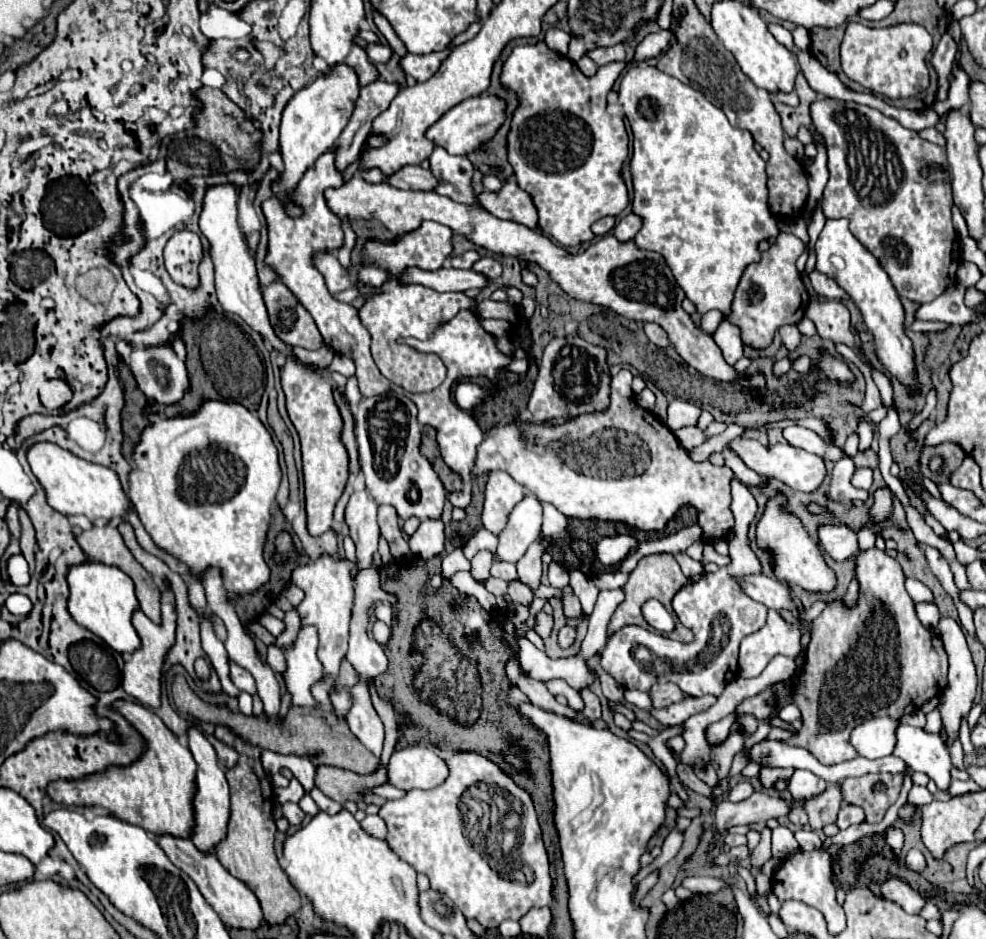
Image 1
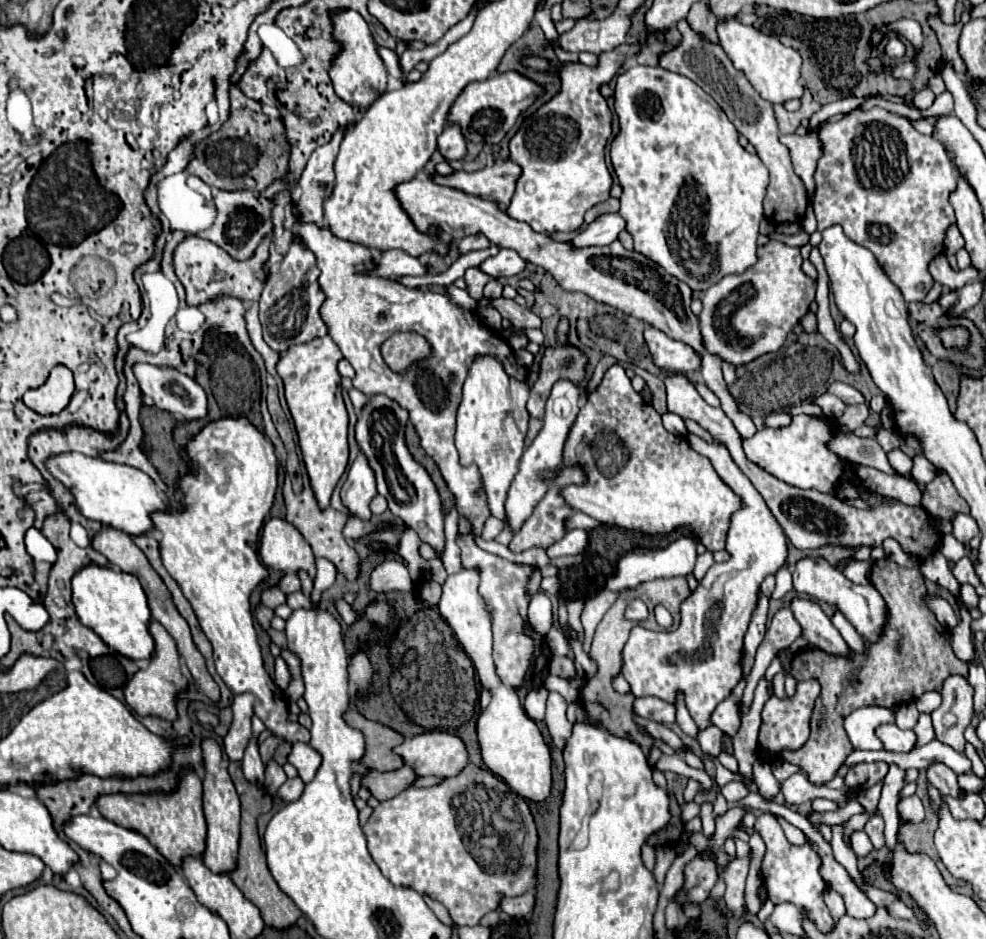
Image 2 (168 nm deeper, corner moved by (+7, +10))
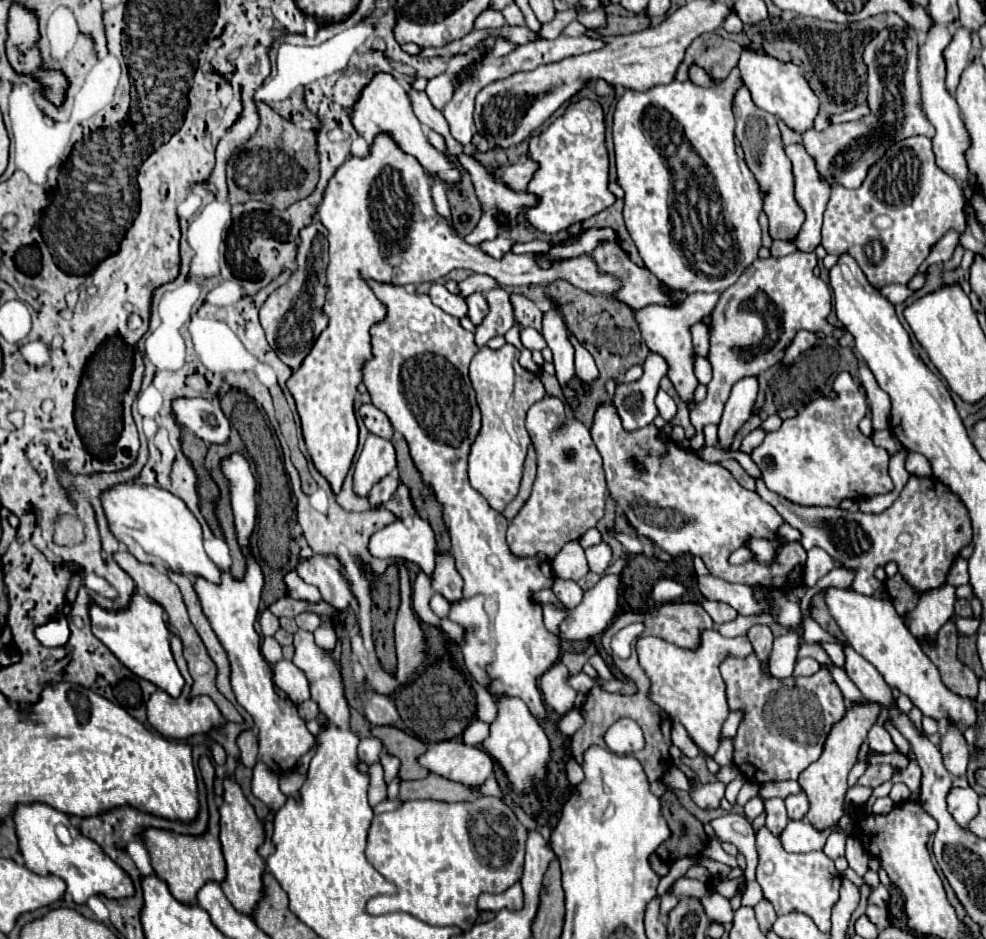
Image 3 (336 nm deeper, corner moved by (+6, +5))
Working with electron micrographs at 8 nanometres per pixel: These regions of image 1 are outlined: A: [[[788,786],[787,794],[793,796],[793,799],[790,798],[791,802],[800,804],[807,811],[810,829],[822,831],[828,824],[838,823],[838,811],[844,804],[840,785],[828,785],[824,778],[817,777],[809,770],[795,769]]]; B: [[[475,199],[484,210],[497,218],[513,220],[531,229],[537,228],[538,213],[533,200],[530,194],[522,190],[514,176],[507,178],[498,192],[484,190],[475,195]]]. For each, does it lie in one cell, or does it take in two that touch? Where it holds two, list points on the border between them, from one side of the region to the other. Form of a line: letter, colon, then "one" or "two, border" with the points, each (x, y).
A: two, border (828, 785), (814, 797), (799, 803)
B: one

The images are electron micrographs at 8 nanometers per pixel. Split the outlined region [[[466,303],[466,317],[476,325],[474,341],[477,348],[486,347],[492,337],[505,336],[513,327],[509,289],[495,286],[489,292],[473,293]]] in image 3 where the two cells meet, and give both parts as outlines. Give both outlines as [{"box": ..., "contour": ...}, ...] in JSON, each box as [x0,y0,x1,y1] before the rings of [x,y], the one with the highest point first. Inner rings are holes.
[{"box":[474,286,514,348],"contour":[[[495,286],[482,294],[487,300],[489,312],[481,325],[476,326],[474,341],[477,348],[486,347],[492,337],[505,336],[514,323],[509,289]]]},{"box":[466,293,489,325],"contour":[[[473,293],[466,299],[468,311],[466,317],[469,317],[473,325],[481,325],[486,315],[489,312],[487,300],[482,293]]]}]

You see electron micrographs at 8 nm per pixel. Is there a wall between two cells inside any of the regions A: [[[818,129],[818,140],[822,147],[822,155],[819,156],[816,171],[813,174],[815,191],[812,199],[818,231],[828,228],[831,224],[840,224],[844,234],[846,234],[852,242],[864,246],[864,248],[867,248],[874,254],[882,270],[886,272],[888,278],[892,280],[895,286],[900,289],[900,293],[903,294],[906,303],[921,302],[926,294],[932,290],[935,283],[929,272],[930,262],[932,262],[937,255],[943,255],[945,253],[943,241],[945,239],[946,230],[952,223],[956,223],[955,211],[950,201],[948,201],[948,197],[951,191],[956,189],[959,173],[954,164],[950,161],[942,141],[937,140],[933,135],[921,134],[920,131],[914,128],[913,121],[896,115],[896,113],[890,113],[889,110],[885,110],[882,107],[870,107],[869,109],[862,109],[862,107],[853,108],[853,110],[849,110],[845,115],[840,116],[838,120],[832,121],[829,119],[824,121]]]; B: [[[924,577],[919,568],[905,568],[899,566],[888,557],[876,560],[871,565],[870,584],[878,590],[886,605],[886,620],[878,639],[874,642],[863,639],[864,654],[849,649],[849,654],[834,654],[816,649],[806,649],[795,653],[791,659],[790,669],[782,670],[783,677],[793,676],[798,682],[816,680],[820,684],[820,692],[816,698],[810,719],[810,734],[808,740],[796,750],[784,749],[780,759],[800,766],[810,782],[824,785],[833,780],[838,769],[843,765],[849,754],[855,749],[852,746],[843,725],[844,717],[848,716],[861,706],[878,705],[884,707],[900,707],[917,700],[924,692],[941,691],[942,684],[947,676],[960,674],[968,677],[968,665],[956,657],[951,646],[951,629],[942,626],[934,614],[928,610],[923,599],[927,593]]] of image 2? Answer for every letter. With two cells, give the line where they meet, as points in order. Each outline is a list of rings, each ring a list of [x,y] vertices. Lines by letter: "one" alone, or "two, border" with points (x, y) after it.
A: one
B: one

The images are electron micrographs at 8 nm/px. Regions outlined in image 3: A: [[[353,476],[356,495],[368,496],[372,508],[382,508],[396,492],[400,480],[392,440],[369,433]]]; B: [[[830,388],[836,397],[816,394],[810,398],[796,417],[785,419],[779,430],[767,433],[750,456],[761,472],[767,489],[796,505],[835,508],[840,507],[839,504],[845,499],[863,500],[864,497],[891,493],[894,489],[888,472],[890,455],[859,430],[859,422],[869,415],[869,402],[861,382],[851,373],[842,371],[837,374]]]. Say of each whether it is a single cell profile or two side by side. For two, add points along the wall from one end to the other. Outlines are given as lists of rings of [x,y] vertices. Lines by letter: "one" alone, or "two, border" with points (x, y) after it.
A: two, border (395, 471), (380, 477), (371, 486), (368, 495)
B: one

